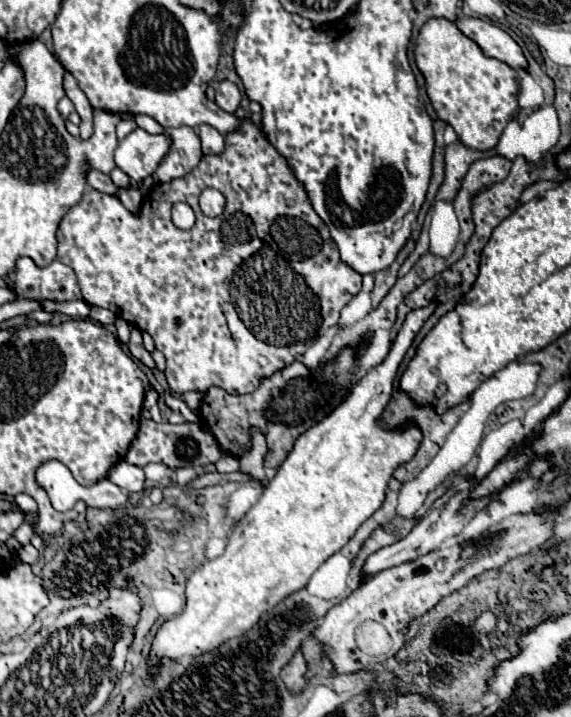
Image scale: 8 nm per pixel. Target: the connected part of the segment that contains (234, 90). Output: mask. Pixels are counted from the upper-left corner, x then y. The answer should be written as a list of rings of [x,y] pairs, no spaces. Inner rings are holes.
[[[224,80],[216,92],[216,104],[224,110],[224,112],[236,112],[236,108],[240,106],[242,94],[238,90],[238,86],[230,80]]]

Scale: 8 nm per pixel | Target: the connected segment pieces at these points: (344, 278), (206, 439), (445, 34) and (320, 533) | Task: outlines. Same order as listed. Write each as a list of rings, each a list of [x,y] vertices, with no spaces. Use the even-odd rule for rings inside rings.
[[[244,120],[242,128],[234,134],[226,134],[226,150],[220,156],[204,156],[200,160],[200,164],[186,174],[184,178],[176,178],[172,182],[166,184],[156,184],[150,194],[144,198],[142,202],[142,210],[140,214],[132,214],[128,212],[122,202],[118,200],[118,196],[108,196],[102,194],[94,188],[86,188],[84,196],[80,200],[80,204],[76,204],[59,224],[57,232],[57,255],[56,258],[70,266],[76,272],[82,296],[88,304],[92,306],[100,306],[100,308],[108,308],[110,312],[114,312],[118,318],[124,318],[128,324],[132,324],[134,328],[146,330],[152,338],[154,344],[160,352],[164,352],[166,356],[166,380],[170,384],[170,388],[174,392],[206,392],[210,386],[218,386],[222,390],[226,390],[228,394],[248,394],[252,392],[262,378],[274,374],[276,370],[282,370],[284,366],[292,364],[296,360],[296,354],[306,352],[306,348],[320,336],[324,334],[330,326],[338,324],[340,318],[340,310],[360,292],[362,288],[362,276],[358,272],[354,272],[352,268],[348,268],[340,256],[338,256],[338,248],[334,244],[334,240],[330,238],[330,232],[324,224],[322,218],[318,218],[318,228],[310,226],[306,220],[302,220],[300,216],[316,216],[310,198],[306,196],[306,188],[302,188],[302,184],[298,184],[292,168],[286,164],[286,158],[282,154],[278,154],[278,150],[266,142],[266,138],[262,136],[262,132],[252,124],[252,120]],[[204,188],[216,188],[226,196],[226,210],[220,218],[208,218],[202,214],[200,206],[198,206],[198,196]],[[174,202],[188,202],[194,212],[196,212],[196,224],[190,230],[178,230],[172,220],[170,220],[170,210]]]
[[[140,420],[140,432],[136,440],[132,442],[126,462],[134,466],[146,466],[150,462],[162,462],[170,468],[180,468],[180,466],[206,466],[206,464],[216,464],[222,456],[222,450],[214,436],[204,430],[200,424],[168,424],[168,422],[154,422],[154,420]]]
[[[432,18],[422,26],[414,54],[438,118],[456,130],[464,146],[482,152],[492,150],[506,124],[518,112],[520,84],[516,70],[496,58],[484,56],[480,46],[446,18]]]
[[[432,302],[426,308],[416,308],[406,314],[406,320],[398,332],[398,338],[394,340],[388,356],[380,366],[370,370],[346,396],[346,400],[330,414],[326,416],[318,426],[306,430],[296,442],[288,458],[278,468],[276,476],[264,486],[262,496],[258,502],[248,510],[248,514],[242,518],[238,526],[234,526],[232,534],[228,536],[228,544],[222,556],[208,560],[202,564],[194,574],[188,578],[186,584],[186,606],[182,614],[166,620],[150,646],[148,656],[148,674],[156,676],[160,672],[160,660],[180,660],[182,656],[200,656],[202,652],[212,652],[214,648],[222,646],[226,640],[234,636],[242,636],[242,632],[248,632],[262,614],[266,614],[278,600],[284,600],[290,596],[290,592],[296,592],[298,588],[304,588],[310,576],[334,554],[338,552],[358,530],[358,526],[370,518],[384,502],[384,494],[388,488],[388,482],[394,474],[394,470],[410,462],[416,454],[422,434],[420,430],[410,424],[406,428],[400,428],[396,432],[386,432],[376,420],[390,402],[392,396],[392,384],[398,372],[398,366],[406,354],[406,350],[412,346],[414,336],[426,322],[426,318],[434,312],[436,302]]]

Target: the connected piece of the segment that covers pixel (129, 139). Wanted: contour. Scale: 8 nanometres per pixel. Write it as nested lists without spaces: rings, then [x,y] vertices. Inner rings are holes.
[[[136,128],[126,136],[114,154],[116,166],[124,170],[134,182],[142,182],[152,176],[166,152],[170,150],[170,136],[166,134],[148,134],[142,128]]]

